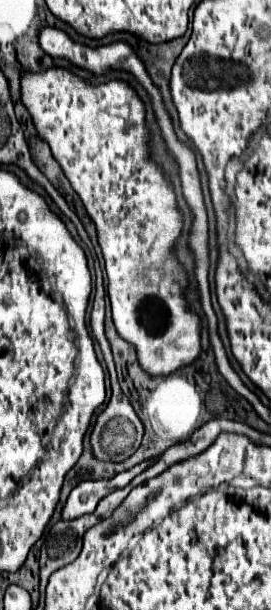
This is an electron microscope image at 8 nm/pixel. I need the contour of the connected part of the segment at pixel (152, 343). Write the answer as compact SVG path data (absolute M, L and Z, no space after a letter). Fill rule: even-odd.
M57 67L47 69L43 73L23 73L23 77L21 77L21 91L23 91L23 103L27 105L33 121L35 121L35 127L39 129L39 135L49 143L49 147L53 151L53 157L63 167L67 179L71 181L73 189L81 197L87 213L91 215L93 223L97 225L99 245L103 249L105 271L107 271L107 277L109 277L109 301L111 301L111 311L113 311L113 323L115 323L119 335L125 341L129 341L129 343L135 345L137 355L139 355L139 363L141 363L141 367L149 375L169 375L169 373L177 371L179 367L189 365L191 361L197 359L197 355L201 351L201 345L199 345L199 317L187 309L187 303L181 297L181 287L186 288L188 286L188 276L178 261L175 261L171 257L171 247L173 247L175 239L181 233L181 215L177 211L173 189L167 185L161 169L153 161L149 161L149 157L147 157L147 137L149 137L149 131L145 129L145 109L143 109L143 103L139 101L139 97L135 95L135 91L127 83L123 83L123 81L109 81L109 83L103 83L103 85L89 85L83 79L75 77L73 73L69 73L65 69L57 69Z

